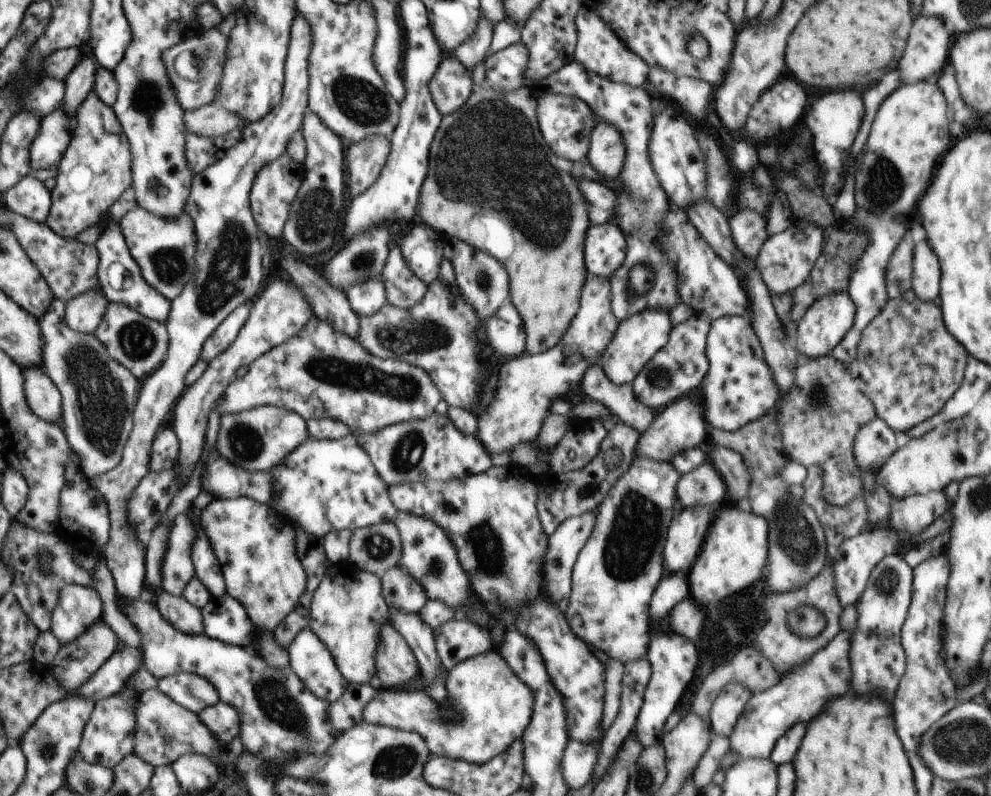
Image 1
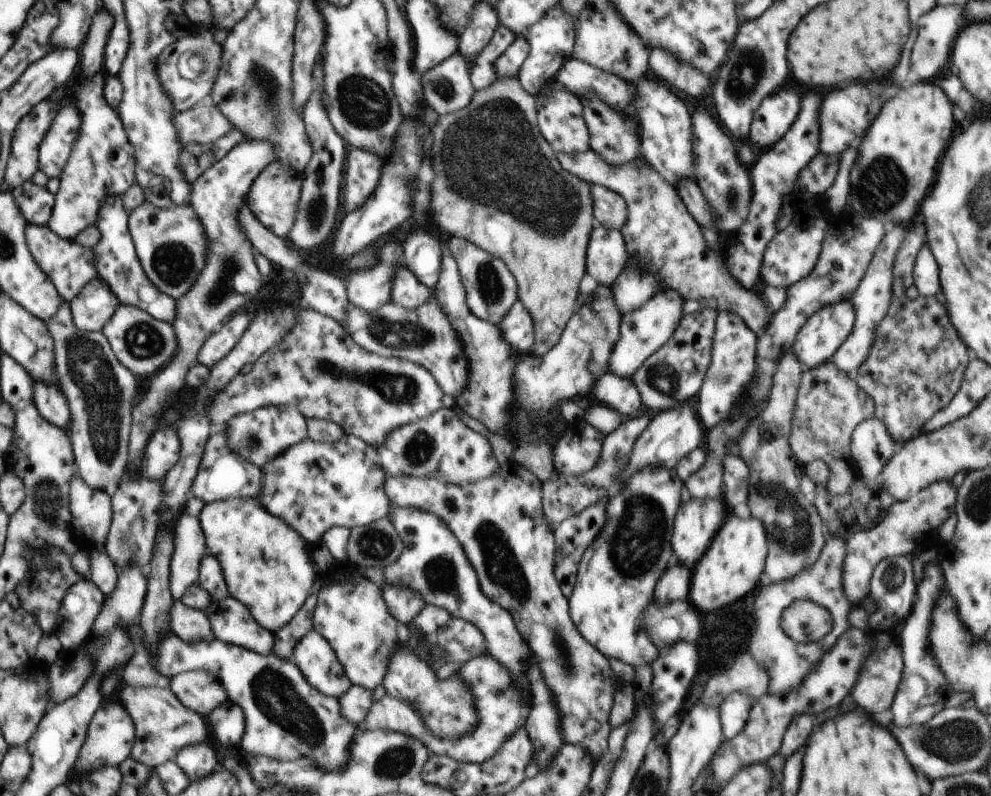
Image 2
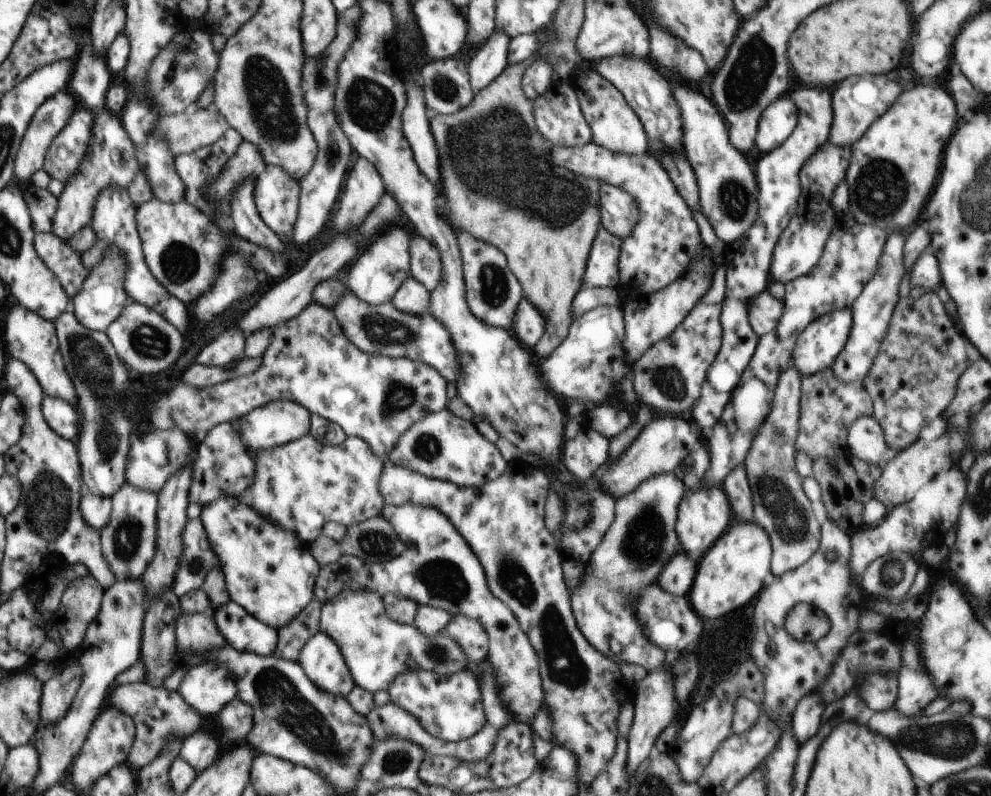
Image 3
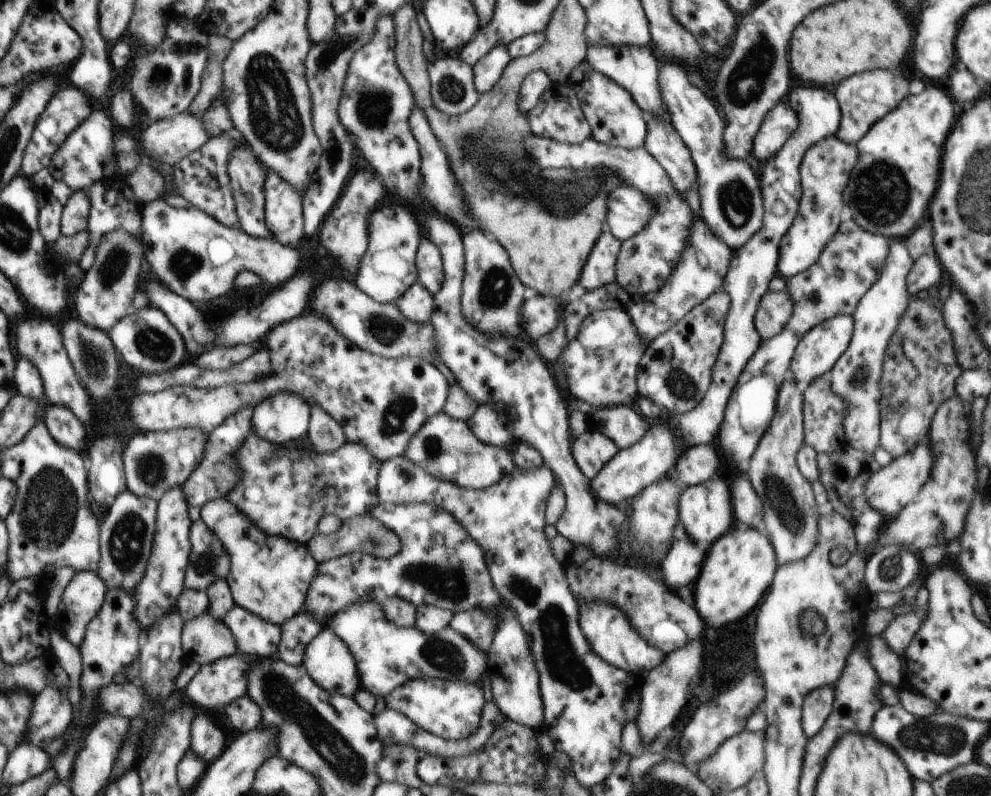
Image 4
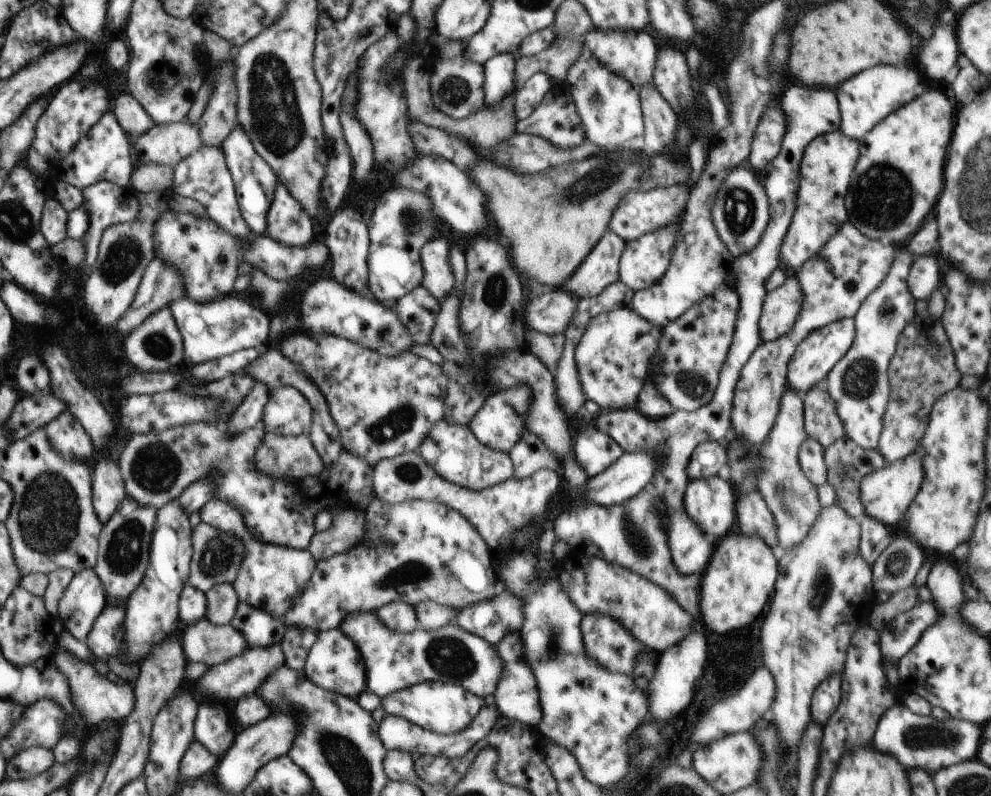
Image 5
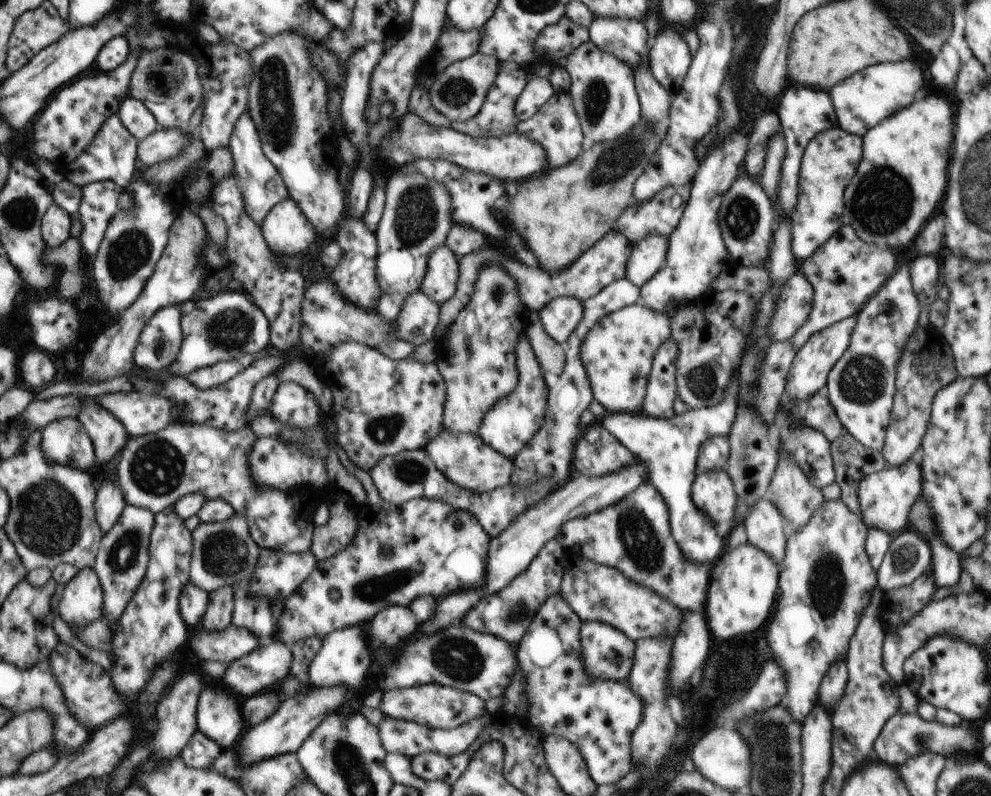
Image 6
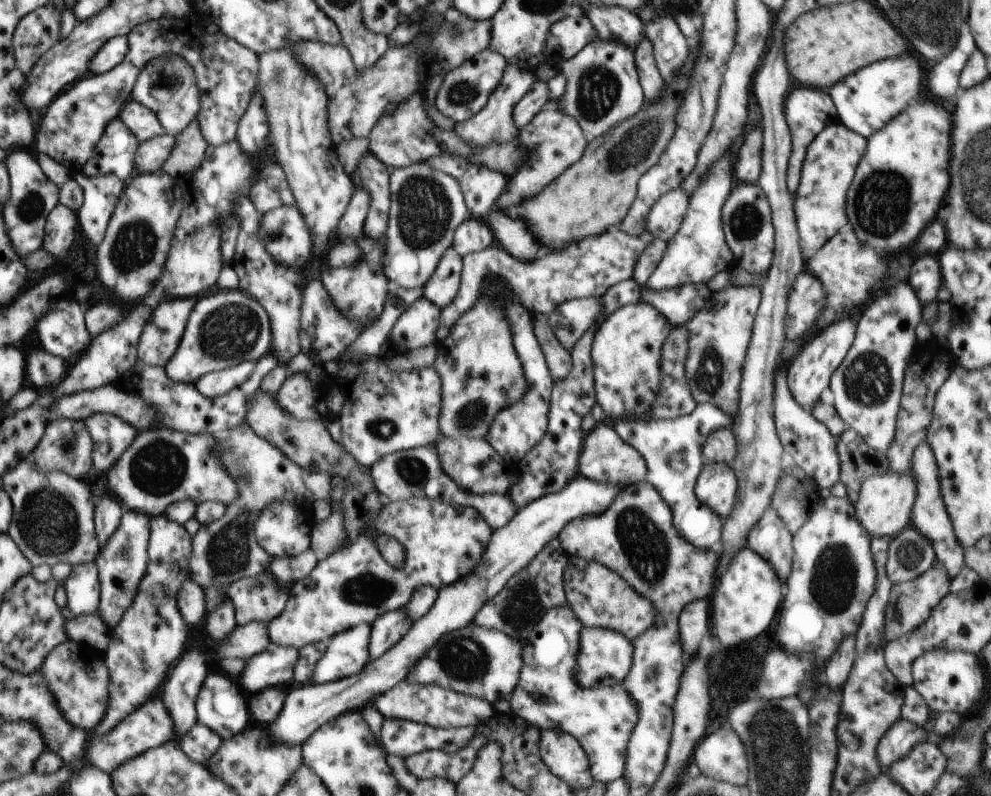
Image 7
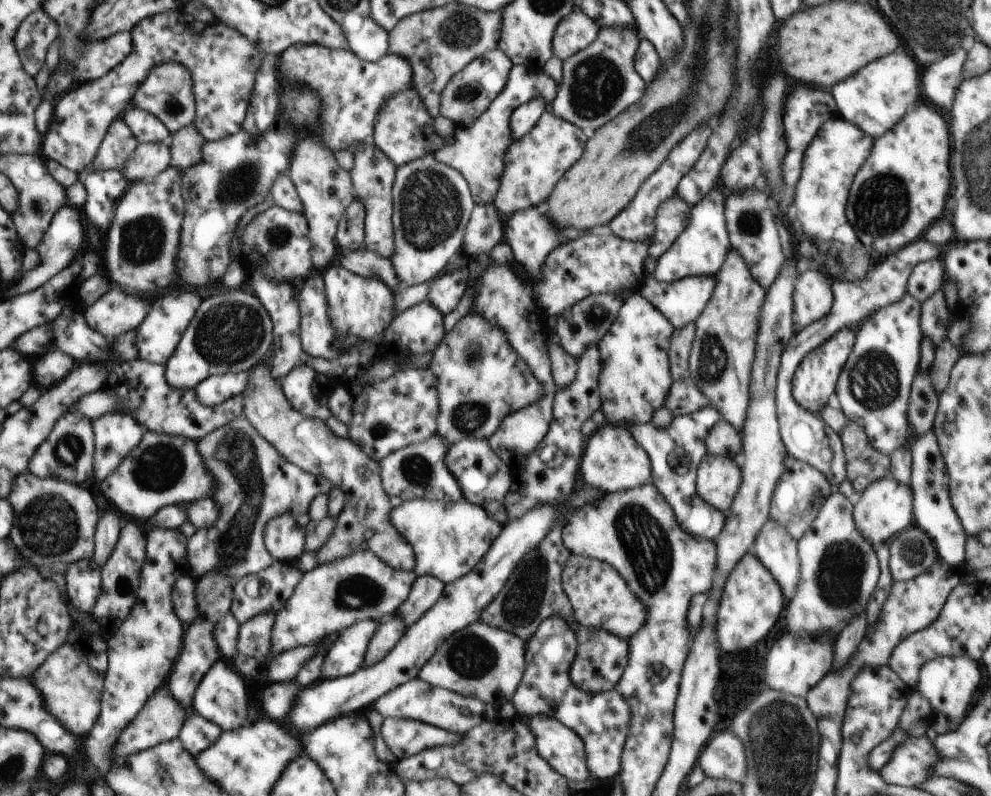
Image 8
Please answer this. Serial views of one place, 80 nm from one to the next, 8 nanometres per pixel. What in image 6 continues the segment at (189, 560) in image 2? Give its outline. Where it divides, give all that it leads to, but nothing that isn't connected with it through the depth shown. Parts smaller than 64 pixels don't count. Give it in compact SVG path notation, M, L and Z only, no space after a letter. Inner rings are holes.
M234 514L230 520L200 523L193 532L193 553L189 568L189 580L207 593L224 587L248 583L255 574L261 558L257 541L248 532L244 514Z

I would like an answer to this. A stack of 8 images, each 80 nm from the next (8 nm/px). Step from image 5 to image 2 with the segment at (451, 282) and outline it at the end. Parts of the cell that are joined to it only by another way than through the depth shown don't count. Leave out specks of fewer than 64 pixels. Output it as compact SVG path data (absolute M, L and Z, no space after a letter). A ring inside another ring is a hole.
M414 232L402 243L403 264L414 276L434 292L439 279L442 249L432 232Z

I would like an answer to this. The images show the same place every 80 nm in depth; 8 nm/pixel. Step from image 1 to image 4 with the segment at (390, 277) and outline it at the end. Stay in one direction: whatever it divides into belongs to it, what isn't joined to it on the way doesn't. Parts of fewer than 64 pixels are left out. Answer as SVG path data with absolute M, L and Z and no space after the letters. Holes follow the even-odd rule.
M418 282L407 288L394 304L408 320L419 325L430 323L434 312L433 294Z

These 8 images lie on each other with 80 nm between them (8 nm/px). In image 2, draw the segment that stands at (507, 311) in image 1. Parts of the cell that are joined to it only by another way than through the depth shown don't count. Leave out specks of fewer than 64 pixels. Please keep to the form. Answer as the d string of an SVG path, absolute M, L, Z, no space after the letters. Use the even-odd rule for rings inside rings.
M517 300L499 322L503 337L516 354L529 354L535 341L533 316Z

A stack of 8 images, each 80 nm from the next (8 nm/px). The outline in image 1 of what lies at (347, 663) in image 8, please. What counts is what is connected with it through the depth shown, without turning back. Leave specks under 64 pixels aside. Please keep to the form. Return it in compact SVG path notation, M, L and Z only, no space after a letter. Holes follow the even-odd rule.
M309 626L303 628L296 635L287 651L289 654L288 664L295 674L299 676L299 679L302 680L303 684L306 685L306 688L311 690L318 698L333 703L344 694L350 684L349 680L346 680L341 675L331 652Z

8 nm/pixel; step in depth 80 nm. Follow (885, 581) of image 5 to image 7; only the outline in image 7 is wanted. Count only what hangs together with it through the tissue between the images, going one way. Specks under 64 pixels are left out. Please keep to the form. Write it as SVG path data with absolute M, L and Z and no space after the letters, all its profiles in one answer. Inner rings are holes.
M914 527L905 528L889 541L886 572L892 584L924 574L936 561L930 541Z

